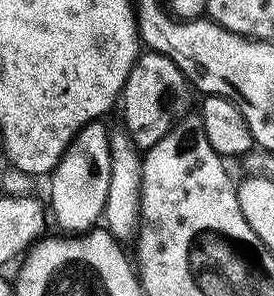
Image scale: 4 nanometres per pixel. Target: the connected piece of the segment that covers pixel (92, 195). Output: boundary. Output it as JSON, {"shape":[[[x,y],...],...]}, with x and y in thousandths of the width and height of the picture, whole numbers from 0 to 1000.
{"shape":[[[380,405],[339,409],[328,422],[310,422],[292,436],[288,446],[274,453],[274,459],[259,470],[259,483],[245,500],[230,510],[230,524],[215,537],[215,551],[193,568],[193,581],[186,595],[175,601],[179,611],[179,693],[193,703],[193,733],[208,743],[212,777],[234,780],[252,794],[292,794],[303,787],[325,784],[328,774],[343,770],[372,743],[383,689],[394,672],[394,625],[405,618],[405,537],[409,537],[409,510],[398,493],[398,466],[405,453],[401,429],[383,426],[387,412]]]}

